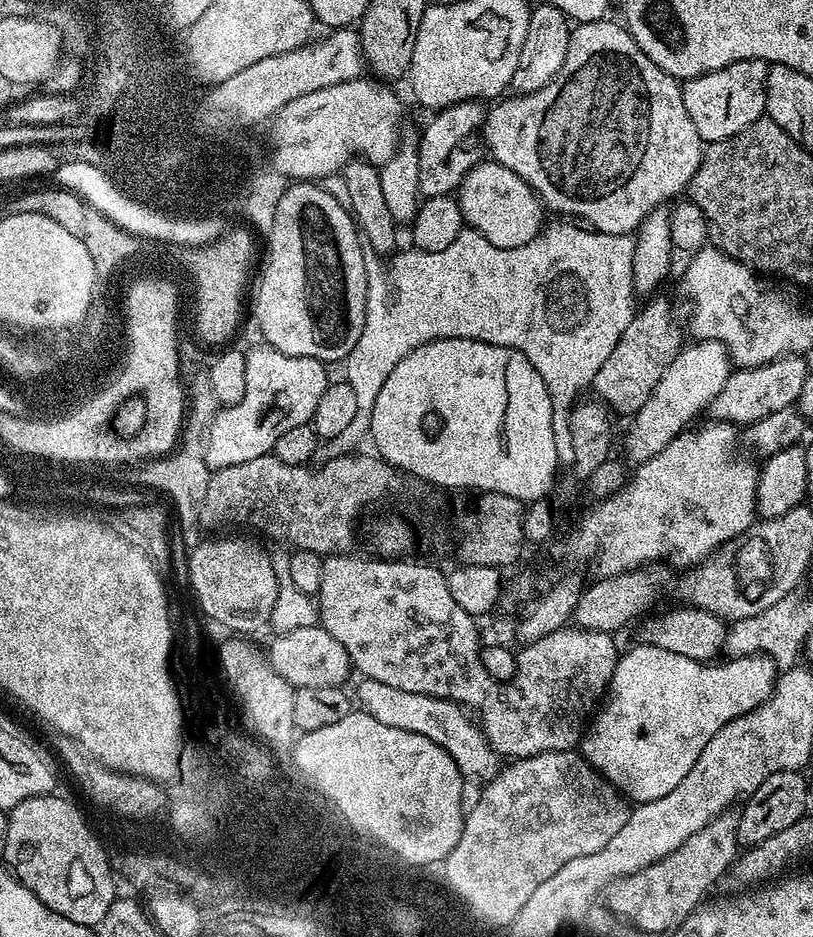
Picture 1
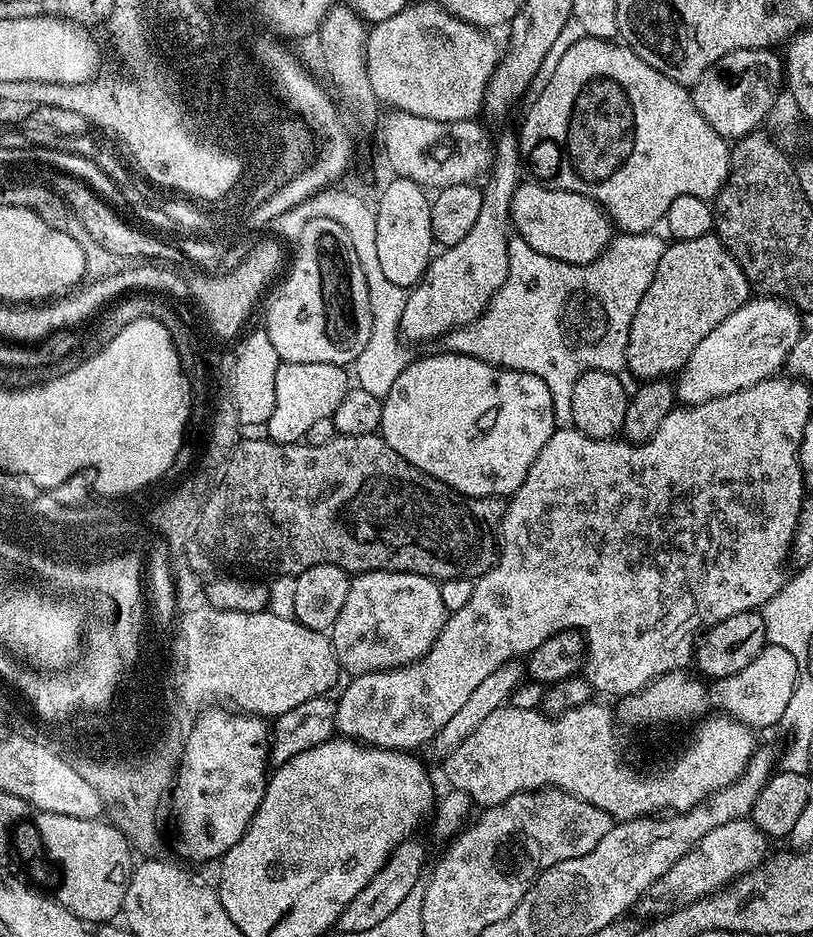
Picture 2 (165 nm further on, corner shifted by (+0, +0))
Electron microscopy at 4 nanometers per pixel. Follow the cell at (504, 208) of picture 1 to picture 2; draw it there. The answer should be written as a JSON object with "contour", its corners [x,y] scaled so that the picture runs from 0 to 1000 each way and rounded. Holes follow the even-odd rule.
{"contour":[[[642,194],[630,208],[629,242],[662,271],[702,282],[731,280],[753,259],[755,240],[733,215],[669,194]]]}

